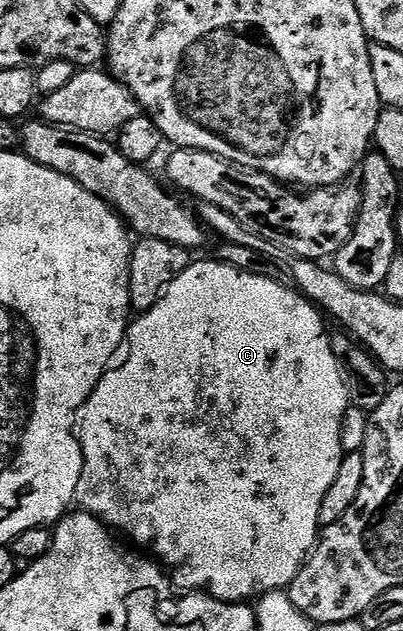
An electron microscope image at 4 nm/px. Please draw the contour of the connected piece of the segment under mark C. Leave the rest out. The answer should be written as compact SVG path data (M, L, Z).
M212 259L212 261L196 260L185 271L181 271L181 275L177 275L177 279L173 279L171 286L164 291L163 297L152 309L142 310L130 322L125 342L125 354L127 353L127 358L123 362L120 360L118 364L103 374L103 378L97 383L93 395L89 395L89 399L83 403L77 414L77 432L79 442L83 448L83 466L81 467L81 479L77 479L75 505L82 512L92 513L94 517L98 517L104 525L118 531L124 538L127 536L128 539L126 538L126 540L128 542L136 541L140 545L140 547L138 546L140 550L150 551L154 554L165 566L166 572L169 574L172 582L178 588L180 585L180 590L208 593L208 595L216 597L219 601L247 603L252 599L262 597L265 593L272 593L278 589L286 590L290 586L291 581L297 575L297 571L301 571L301 567L306 563L307 558L311 556L311 550L317 544L317 538L321 532L319 523L321 499L325 499L325 491L329 491L333 479L337 479L337 467L341 467L345 456L345 448L343 449L343 416L346 415L347 409L349 410L347 384L343 378L343 368L337 363L337 355L333 355L331 333L329 332L329 328L327 329L328 322L325 320L324 314L316 306L312 305L302 293L291 287L286 289L285 286L286 284L283 281L274 281L266 276L262 277L261 275L247 273L243 269L234 269L232 265L225 265L218 259Z

